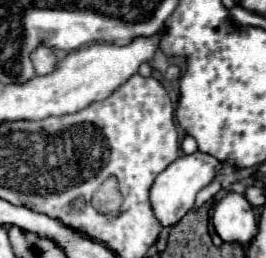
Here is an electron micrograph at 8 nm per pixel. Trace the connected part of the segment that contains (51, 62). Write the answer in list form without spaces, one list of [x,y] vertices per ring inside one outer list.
[[[39,46],[39,50],[35,50],[31,60],[33,60],[33,66],[35,66],[37,74],[51,74],[51,70],[55,70],[55,66],[59,62],[55,52],[47,46]]]

